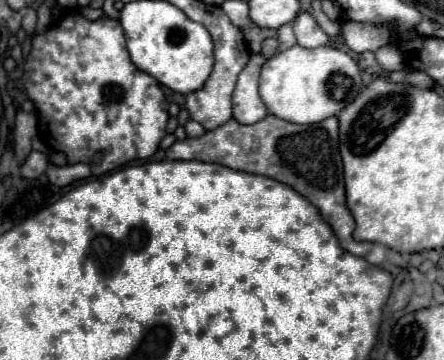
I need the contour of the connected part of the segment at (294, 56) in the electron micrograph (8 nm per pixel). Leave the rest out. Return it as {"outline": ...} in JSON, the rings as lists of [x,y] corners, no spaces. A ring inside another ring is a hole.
{"outline":[[[293,45],[291,49],[265,61],[259,79],[259,95],[269,113],[299,125],[321,123],[327,117],[337,115],[359,95],[359,91],[361,69],[347,53],[329,45],[313,51]]]}

